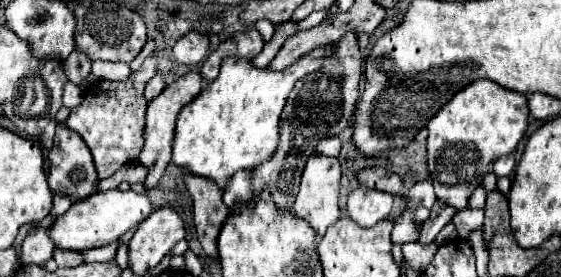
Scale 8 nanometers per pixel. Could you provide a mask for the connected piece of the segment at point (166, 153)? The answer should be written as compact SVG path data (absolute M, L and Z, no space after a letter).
M188 72L182 78L178 78L172 86L164 88L162 94L156 96L148 104L146 126L144 126L144 146L142 146L142 154L138 156L138 162L148 168L148 176L146 176L146 182L144 182L144 186L148 190L158 184L158 178L162 178L162 174L164 174L168 162L170 162L172 140L174 140L174 126L176 126L178 112L200 94L200 88L202 88L202 76L198 72Z

